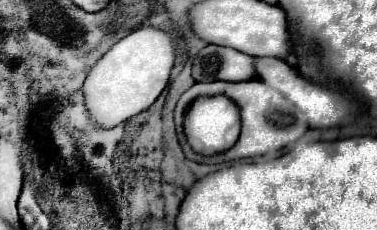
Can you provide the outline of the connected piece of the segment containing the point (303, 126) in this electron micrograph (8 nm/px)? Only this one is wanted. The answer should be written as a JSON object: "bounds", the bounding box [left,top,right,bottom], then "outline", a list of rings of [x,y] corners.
{"bounds":[176,80,308,164],"outline":[[[250,80],[250,82],[202,82],[202,84],[194,84],[178,100],[176,122],[182,120],[180,114],[186,112],[186,108],[192,104],[192,100],[196,100],[198,96],[210,96],[210,94],[226,94],[228,98],[232,98],[238,104],[240,114],[242,114],[242,132],[240,132],[240,138],[238,138],[236,146],[232,150],[228,150],[228,152],[212,156],[212,164],[224,164],[224,162],[232,162],[232,160],[264,156],[268,152],[282,150],[288,144],[292,144],[298,138],[302,138],[304,132],[308,130],[304,114],[296,106],[292,106],[278,90],[266,86],[262,80]]]}

